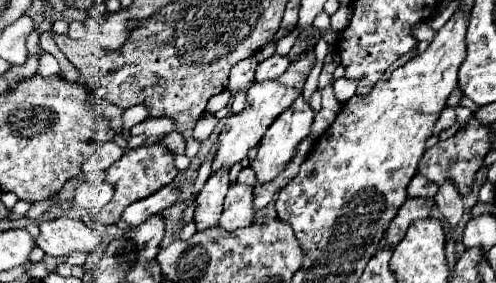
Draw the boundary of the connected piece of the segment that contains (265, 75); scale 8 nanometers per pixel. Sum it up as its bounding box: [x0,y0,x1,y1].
[255,54,289,82]

